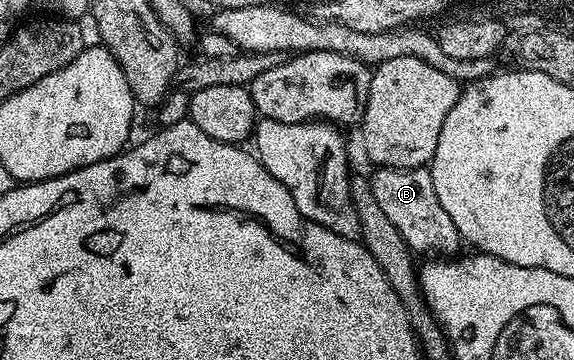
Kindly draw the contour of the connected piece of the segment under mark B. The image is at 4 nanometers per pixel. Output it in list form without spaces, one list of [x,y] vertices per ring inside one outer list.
[[[380,166],[370,175],[373,196],[377,196],[377,204],[385,211],[385,216],[393,223],[393,228],[401,232],[405,244],[416,255],[451,256],[461,239],[453,220],[449,220],[449,212],[441,208],[441,200],[437,200],[437,188],[433,188],[433,176],[427,166],[392,170],[390,166]]]

